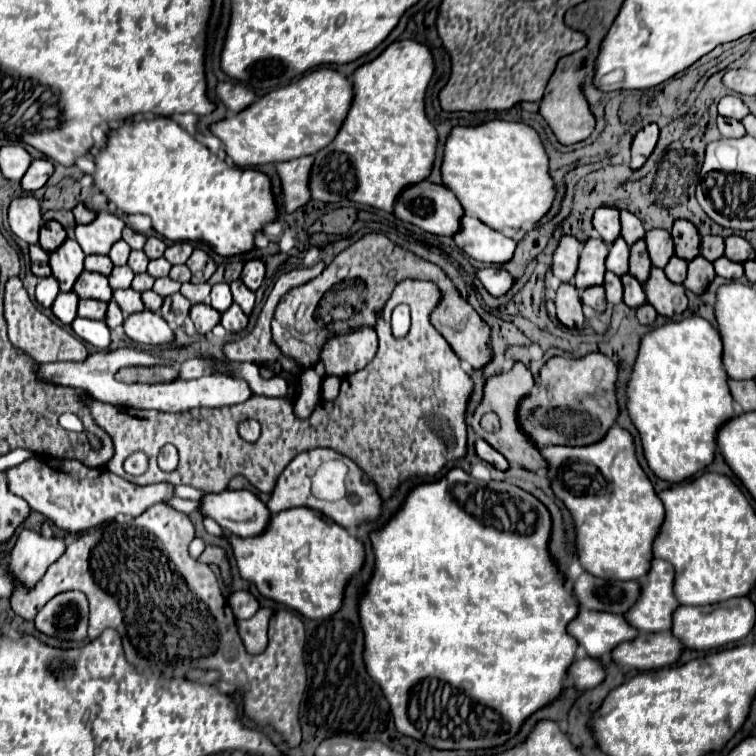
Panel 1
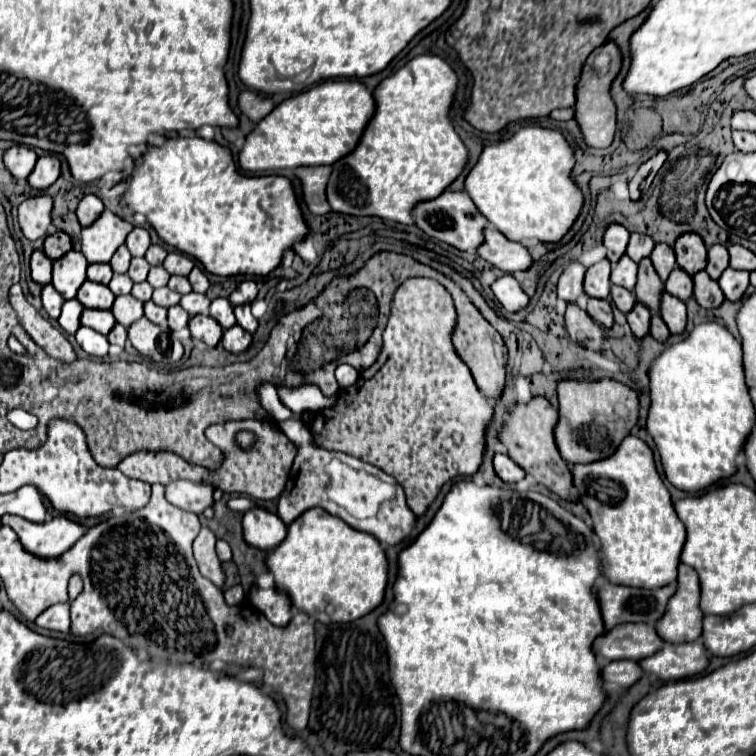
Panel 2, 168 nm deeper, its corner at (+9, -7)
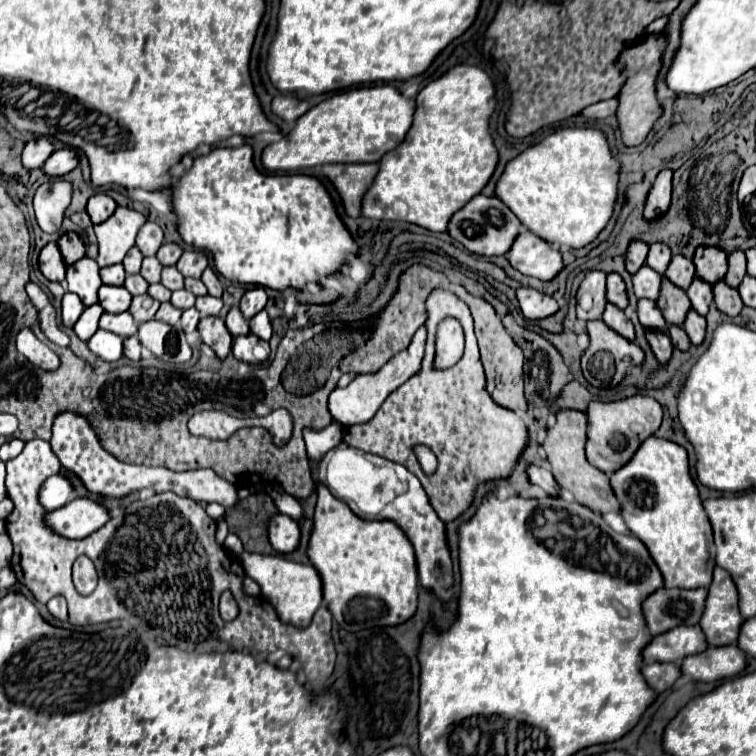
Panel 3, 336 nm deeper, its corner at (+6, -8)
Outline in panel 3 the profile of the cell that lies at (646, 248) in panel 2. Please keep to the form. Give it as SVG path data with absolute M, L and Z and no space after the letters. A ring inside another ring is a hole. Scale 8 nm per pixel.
M649 244L646 264L653 270L664 274L671 260L671 250L667 244Z

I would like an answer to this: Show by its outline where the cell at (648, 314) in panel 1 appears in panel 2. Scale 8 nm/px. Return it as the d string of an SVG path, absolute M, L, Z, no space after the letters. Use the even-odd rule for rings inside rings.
M652 315L652 325L650 325L650 335L654 337L654 339L658 339L658 341L668 341L668 337L670 337L670 331L668 331L668 327L666 327L666 323L660 319L660 315Z

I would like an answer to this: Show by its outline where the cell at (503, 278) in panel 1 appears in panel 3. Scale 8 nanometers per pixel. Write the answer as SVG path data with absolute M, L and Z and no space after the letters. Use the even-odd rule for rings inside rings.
M521 286L515 290L515 296L517 296L517 302L519 302L519 308L523 312L525 318L529 320L537 320L537 318L547 318L551 314L557 312L557 302L549 296L545 296L543 292L535 290L535 288L527 288L527 286Z

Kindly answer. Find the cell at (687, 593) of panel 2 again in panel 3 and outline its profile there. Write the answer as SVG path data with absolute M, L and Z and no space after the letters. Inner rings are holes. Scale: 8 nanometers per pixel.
M713 568L713 580L707 588L705 612L699 628L705 634L707 646L727 646L737 640L743 618L737 608L737 590L731 576L723 568Z

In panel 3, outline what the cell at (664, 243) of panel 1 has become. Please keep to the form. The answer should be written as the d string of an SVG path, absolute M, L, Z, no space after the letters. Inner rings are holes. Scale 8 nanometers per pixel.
M675 254L673 260L669 262L669 268L665 270L665 276L679 288L687 288L691 284L691 280L695 278L695 266L689 258L681 256L681 254Z

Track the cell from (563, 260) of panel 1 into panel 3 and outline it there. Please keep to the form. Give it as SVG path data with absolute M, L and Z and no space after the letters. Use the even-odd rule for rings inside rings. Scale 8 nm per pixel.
M587 272L577 290L577 318L583 322L601 318L605 302L605 272Z

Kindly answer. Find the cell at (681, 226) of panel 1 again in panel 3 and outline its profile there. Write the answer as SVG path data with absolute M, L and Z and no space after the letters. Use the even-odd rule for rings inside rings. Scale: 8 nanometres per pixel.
M699 246L693 256L697 278L713 284L727 272L727 254L717 246Z

